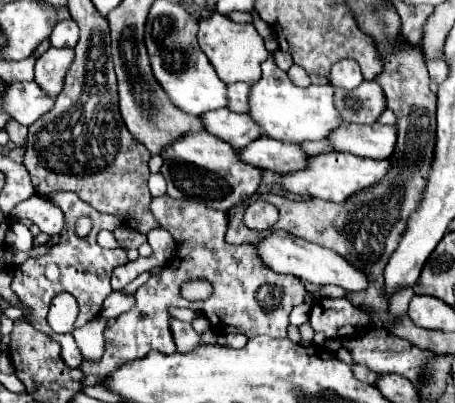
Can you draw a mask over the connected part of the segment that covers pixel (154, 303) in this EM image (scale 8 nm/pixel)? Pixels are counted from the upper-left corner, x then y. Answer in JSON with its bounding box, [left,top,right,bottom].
[79,195,306,375]

